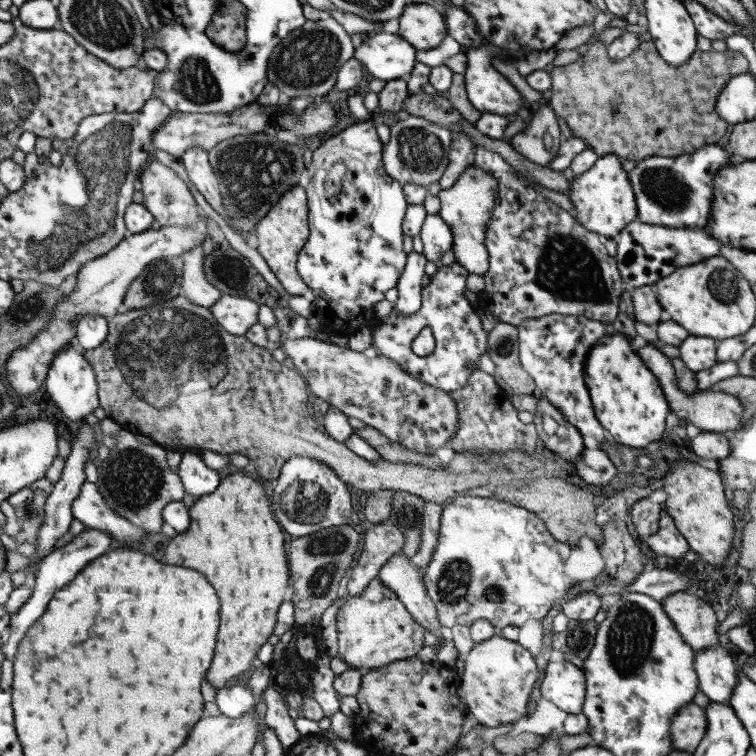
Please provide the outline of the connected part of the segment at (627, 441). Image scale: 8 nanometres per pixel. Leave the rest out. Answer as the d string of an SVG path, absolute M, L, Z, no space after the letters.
M611 331L601 336L587 352L583 378L595 418L602 428L611 434L615 442L644 450L649 442L659 441L663 436L665 418L671 409L657 379L633 352L635 342Z

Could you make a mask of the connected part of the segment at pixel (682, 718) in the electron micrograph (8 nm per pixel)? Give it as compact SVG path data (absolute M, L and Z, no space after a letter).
M691 702L677 710L670 721L671 746L681 752L693 754L707 731L707 718L703 708Z

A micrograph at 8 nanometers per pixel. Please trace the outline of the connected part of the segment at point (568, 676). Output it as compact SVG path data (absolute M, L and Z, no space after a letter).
M547 662L540 684L540 695L567 714L581 712L585 679L581 669L571 662Z

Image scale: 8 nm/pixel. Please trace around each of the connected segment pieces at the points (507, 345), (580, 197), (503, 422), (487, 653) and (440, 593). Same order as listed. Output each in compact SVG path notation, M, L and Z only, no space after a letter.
M497 322L487 332L485 353L495 365L499 378L511 388L513 395L533 395L536 387L531 377L521 368L517 350L517 328Z
M613 154L598 157L584 174L573 176L567 197L576 210L575 221L601 236L613 237L629 222L637 220L635 197L628 173L623 170L620 158Z
M473 370L469 374L468 384L460 390L449 391L457 405L457 430L449 438L449 446L455 451L495 451L501 453L505 449L523 449L529 457L534 455L537 433L535 425L523 424L517 418L517 411L512 407L509 396L495 384L493 377L481 371Z
M494 635L474 644L471 651L462 659L465 666L464 672L460 675L457 694L478 724L484 727L497 727L520 719L531 688L539 676L534 657L517 641Z
M460 496L455 497L451 503L447 503L443 506L440 512L437 544L435 544L435 548L433 548L433 554L431 554L429 564L427 564L425 570L423 570L422 580L424 582L426 594L430 597L433 604L435 604L439 625L445 630L448 630L451 626L455 625L469 627L478 619L484 619L494 628L503 629L509 625L520 628L529 620L543 619L548 610L554 604L559 603L559 600L565 595L567 590L574 586L575 581L563 573L563 564L567 556L569 556L569 552L569 546L563 544L563 542L554 540L545 528L542 519L535 513L529 512L520 506L509 504L500 497Z

